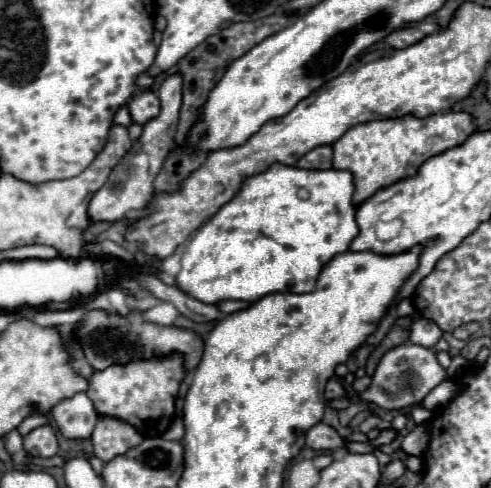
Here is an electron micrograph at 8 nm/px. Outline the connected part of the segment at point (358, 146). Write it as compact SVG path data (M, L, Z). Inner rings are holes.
M439 112L427 118L403 116L395 120L375 120L359 124L345 132L333 148L333 168L349 170L353 174L353 204L359 206L363 200L373 196L377 190L387 188L403 178L415 176L419 166L449 148L455 148L473 134L473 122L463 112Z

